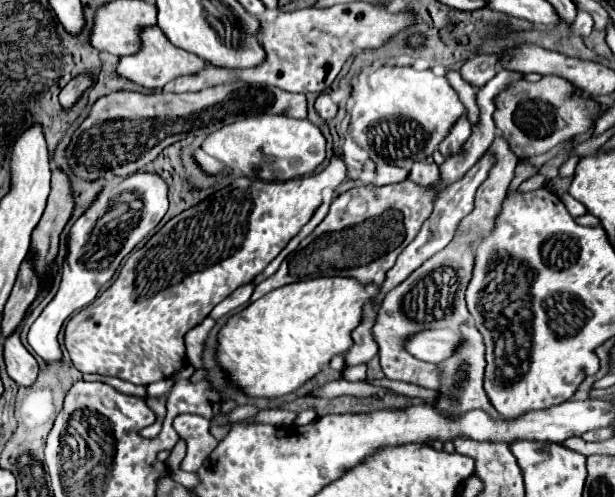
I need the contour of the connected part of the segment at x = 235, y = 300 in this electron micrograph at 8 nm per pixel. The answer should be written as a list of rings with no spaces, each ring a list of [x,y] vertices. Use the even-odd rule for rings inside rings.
[[[250,282],[250,284],[244,284],[244,286],[236,288],[228,298],[224,298],[220,304],[216,304],[216,306],[214,306],[214,310],[210,312],[210,316],[212,316],[214,320],[218,320],[220,316],[228,314],[230,310],[234,310],[234,308],[238,308],[238,306],[246,304],[246,302],[250,300],[252,292],[254,292],[254,282]]]

